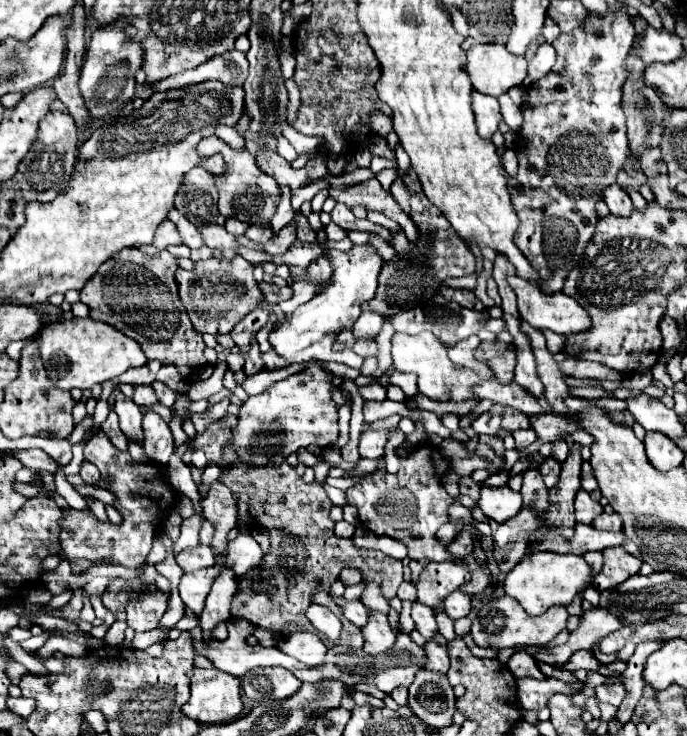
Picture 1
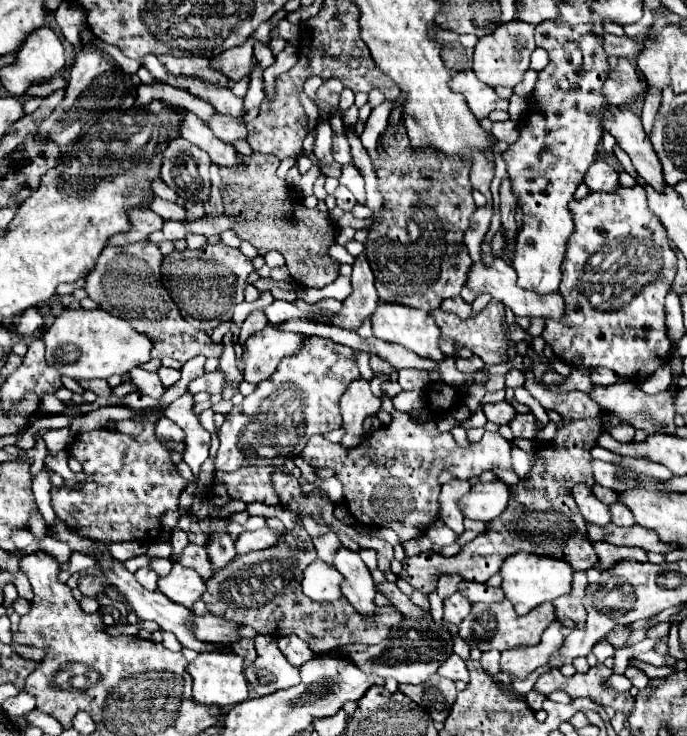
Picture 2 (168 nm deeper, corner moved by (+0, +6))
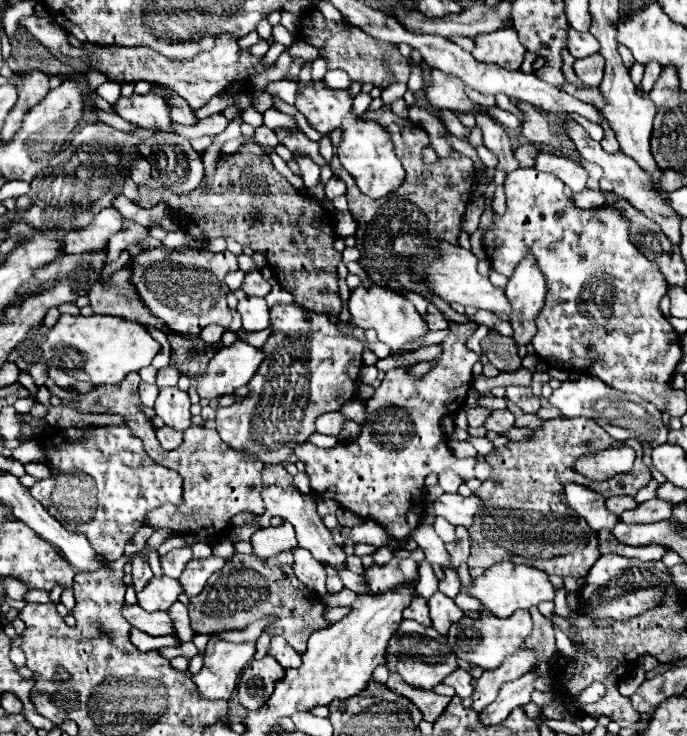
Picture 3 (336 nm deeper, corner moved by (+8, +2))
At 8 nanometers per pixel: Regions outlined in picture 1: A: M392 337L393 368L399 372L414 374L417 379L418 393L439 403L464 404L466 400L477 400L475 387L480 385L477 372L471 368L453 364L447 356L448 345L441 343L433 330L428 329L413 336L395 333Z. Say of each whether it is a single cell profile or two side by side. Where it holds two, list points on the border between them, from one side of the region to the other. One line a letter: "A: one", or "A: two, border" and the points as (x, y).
A: one

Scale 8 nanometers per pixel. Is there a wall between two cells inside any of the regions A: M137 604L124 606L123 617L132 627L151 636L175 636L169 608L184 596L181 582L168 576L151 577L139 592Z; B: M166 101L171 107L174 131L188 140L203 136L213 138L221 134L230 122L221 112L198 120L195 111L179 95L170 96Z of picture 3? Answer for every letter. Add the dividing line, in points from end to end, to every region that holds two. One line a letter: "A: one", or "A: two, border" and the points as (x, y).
A: two, border (138, 603), (142, 609), (147, 611), (166, 611)
B: two, border (199, 120), (194, 125), (174, 123)

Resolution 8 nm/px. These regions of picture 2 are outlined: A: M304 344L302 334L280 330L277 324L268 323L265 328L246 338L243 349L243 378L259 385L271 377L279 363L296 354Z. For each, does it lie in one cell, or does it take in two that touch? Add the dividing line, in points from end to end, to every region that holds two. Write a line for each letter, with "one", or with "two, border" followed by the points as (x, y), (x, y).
A: one

